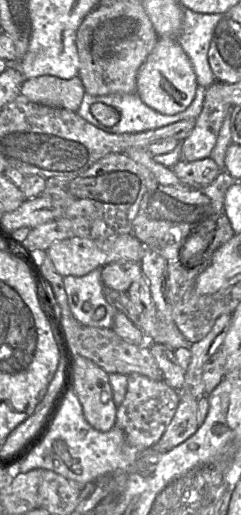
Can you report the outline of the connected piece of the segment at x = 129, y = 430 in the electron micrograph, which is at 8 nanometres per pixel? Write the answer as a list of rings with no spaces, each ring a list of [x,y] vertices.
[[[128,375],[128,388],[124,400],[118,406],[115,426],[120,428],[130,445],[138,449],[151,448],[159,441],[170,424],[180,403],[181,392],[164,380],[152,380],[144,375]]]

